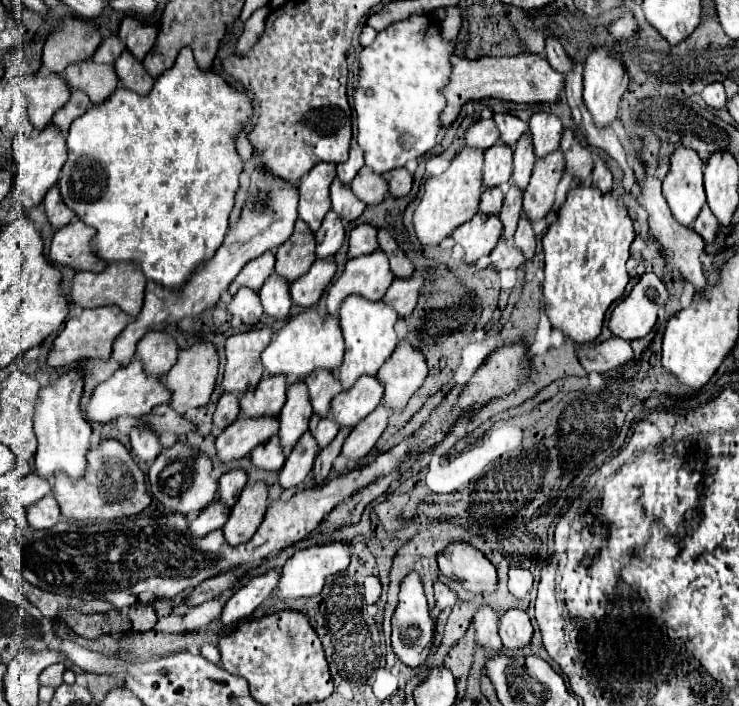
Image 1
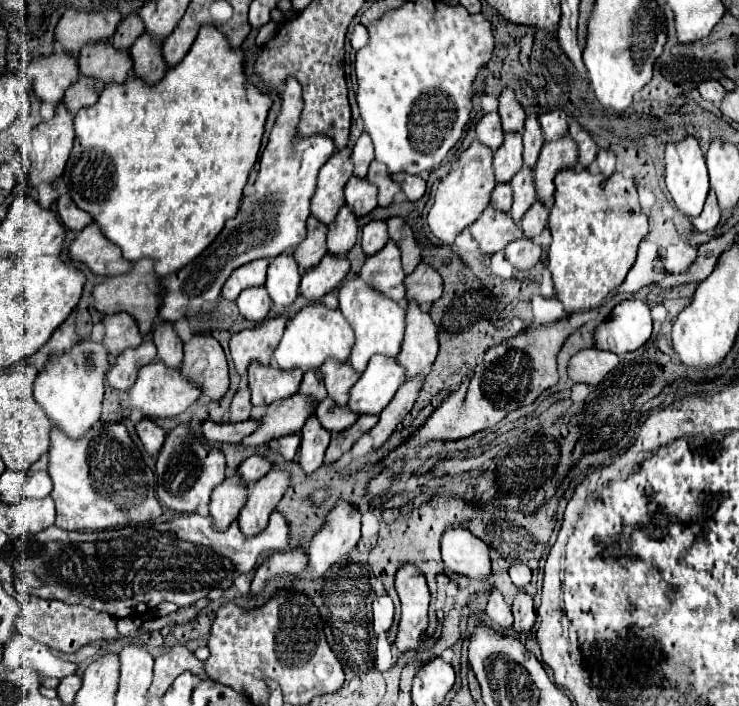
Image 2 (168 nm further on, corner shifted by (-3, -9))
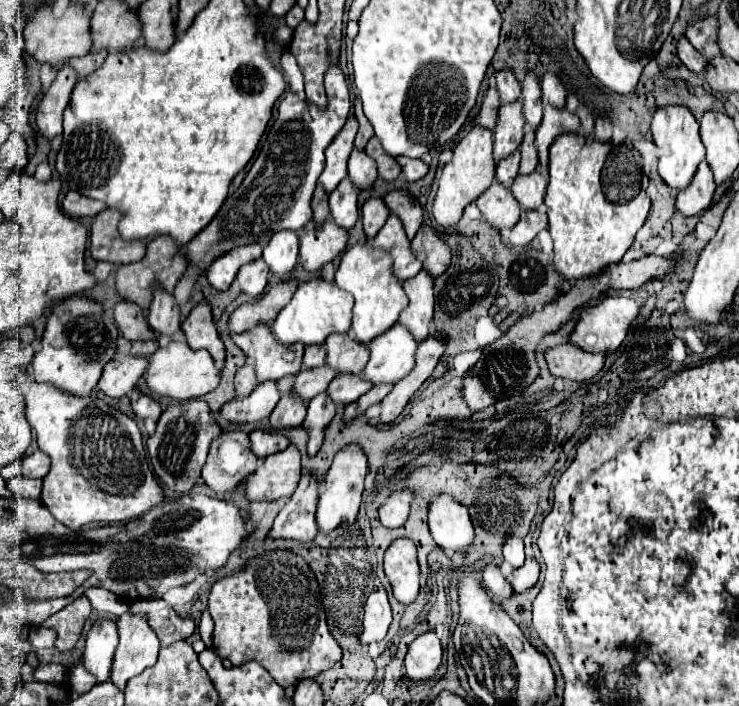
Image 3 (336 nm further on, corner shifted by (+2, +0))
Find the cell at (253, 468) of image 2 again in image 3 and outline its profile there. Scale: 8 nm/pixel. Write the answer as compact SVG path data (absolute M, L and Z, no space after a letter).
M254 430L250 434L250 450L258 458L266 458L270 454L282 452L286 446L288 446L288 438L282 434L270 434L264 430Z

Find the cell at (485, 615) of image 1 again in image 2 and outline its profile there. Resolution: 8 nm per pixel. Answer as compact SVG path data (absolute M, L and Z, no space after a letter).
M491 591L489 601L487 601L487 615L497 627L511 627L513 625L511 607L505 603L505 599L499 591Z

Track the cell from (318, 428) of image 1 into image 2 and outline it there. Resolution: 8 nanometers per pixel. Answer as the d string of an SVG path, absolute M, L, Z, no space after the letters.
M325 397L317 405L315 415L319 417L321 425L325 429L329 429L333 435L337 435L339 431L351 427L357 421L357 415L353 415L353 411L349 411L349 407L345 407L345 405L337 407L337 403L333 403L333 399L329 399L329 397Z

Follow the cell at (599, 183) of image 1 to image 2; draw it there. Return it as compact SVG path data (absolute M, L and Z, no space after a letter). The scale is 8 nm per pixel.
M599 149L597 153L597 165L605 177L615 173L615 153L611 149Z

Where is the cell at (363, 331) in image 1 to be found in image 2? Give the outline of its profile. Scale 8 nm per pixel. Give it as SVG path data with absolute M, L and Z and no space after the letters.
M355 277L341 285L339 309L355 331L355 345L349 355L349 363L357 373L365 371L373 355L387 355L387 357L397 355L403 341L403 331L405 331L405 309L399 307L393 299L381 295L375 287L369 287L369 283Z

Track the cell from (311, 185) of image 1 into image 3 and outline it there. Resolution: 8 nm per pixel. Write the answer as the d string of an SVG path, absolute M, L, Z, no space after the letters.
M350 114L338 138L332 140L332 144L326 148L326 168L318 178L324 192L330 194L346 176L346 162L354 148L356 134L358 134L358 120L354 118L354 114Z

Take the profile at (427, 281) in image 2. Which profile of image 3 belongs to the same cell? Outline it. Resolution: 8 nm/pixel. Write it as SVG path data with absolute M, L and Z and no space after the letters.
M420 226L416 238L412 240L412 252L422 262L422 268L438 278L450 264L450 248L432 232L430 226Z

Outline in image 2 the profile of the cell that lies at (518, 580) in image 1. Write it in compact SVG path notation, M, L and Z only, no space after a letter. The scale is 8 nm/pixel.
M525 563L511 565L509 575L511 575L511 579L513 579L513 583L515 583L517 587L525 587L525 585L529 585L529 581L531 581L531 569L529 569Z

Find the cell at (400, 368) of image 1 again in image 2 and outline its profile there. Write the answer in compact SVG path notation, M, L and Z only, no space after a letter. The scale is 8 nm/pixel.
M411 301L407 307L405 339L397 355L399 363L407 371L407 379L415 375L429 375L437 351L437 325L425 307L421 307L417 301Z

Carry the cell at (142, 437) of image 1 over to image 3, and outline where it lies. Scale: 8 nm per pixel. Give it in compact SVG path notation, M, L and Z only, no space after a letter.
M138 390L130 396L130 400L132 400L132 410L134 410L134 414L136 414L140 420L148 420L148 418L150 418L150 420L158 422L160 414L162 414L158 402L154 402L152 398L140 394Z

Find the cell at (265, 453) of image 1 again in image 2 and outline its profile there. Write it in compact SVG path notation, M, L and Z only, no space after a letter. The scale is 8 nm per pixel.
M285 435L281 439L273 439L269 445L273 451L281 453L287 461L291 461L299 449L299 443L301 443L301 437L299 435Z

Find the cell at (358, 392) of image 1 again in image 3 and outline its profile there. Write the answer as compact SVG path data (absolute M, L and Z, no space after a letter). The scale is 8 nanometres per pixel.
M400 324L392 326L388 334L382 334L366 344L370 360L362 372L364 380L368 380L372 386L400 382L414 366L416 346L418 344L408 330L404 330Z

